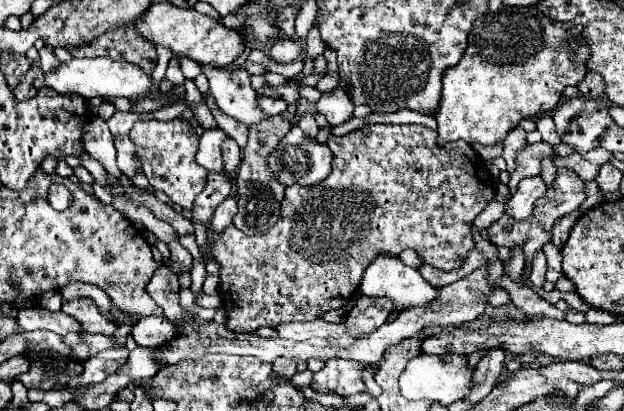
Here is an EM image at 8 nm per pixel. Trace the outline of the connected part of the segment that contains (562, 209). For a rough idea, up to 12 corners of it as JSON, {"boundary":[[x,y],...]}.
{"boundary":[[557,171],[531,217],[507,213],[489,227],[497,247],[523,249],[531,263],[553,223],[585,199],[575,171]]}

